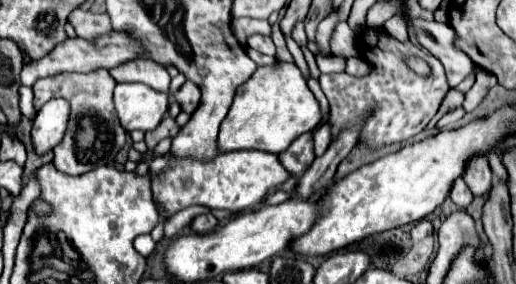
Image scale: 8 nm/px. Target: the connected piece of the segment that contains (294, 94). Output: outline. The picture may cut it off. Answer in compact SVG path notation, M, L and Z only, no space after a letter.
M278 61L268 67L258 67L256 73L244 85L240 85L232 107L220 125L218 149L222 153L240 149L282 153L296 137L312 131L320 119L320 105L308 89L306 79L296 63Z

